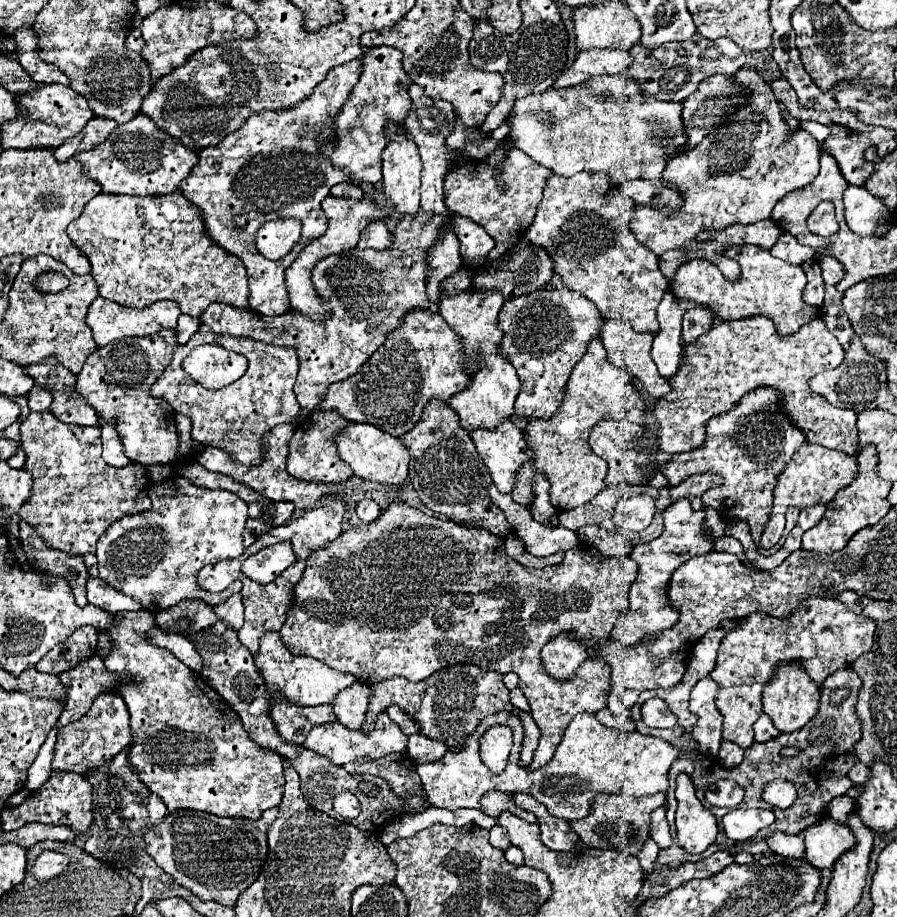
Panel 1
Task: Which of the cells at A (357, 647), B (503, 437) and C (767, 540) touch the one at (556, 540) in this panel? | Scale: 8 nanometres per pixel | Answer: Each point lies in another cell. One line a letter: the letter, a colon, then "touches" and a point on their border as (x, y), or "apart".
A: touches (571, 548)
B: touches (499, 490)
C: apart

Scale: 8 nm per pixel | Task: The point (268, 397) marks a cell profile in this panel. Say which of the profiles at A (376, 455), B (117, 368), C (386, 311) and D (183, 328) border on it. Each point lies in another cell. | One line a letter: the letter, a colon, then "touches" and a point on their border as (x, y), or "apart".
A: apart
B: touches (158, 378)
C: touches (263, 342)
D: touches (191, 336)

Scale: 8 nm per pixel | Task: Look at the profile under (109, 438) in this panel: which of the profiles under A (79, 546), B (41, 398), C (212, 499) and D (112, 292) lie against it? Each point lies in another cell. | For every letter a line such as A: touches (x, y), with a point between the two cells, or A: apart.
A: touches (101, 452)
B: apart
C: apart
D: apart

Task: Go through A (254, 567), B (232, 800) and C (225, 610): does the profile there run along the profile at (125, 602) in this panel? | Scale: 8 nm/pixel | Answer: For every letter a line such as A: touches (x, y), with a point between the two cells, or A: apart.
A: apart
B: touches (129, 611)
C: apart

